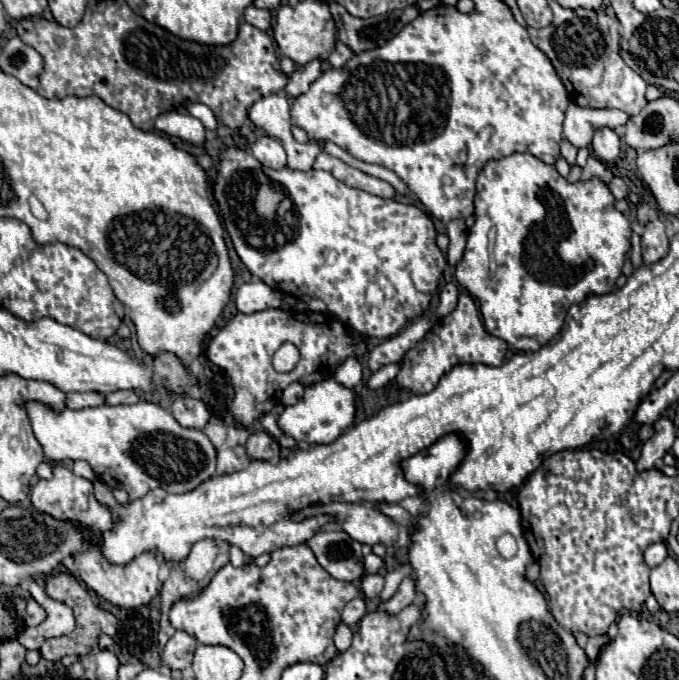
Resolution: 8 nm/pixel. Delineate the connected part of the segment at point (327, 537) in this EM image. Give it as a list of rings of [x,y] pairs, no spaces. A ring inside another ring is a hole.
[[[328,525],[318,531],[306,545],[314,551],[318,563],[334,577],[342,581],[358,581],[366,575],[362,543],[350,539],[346,531],[338,531],[338,527]]]

